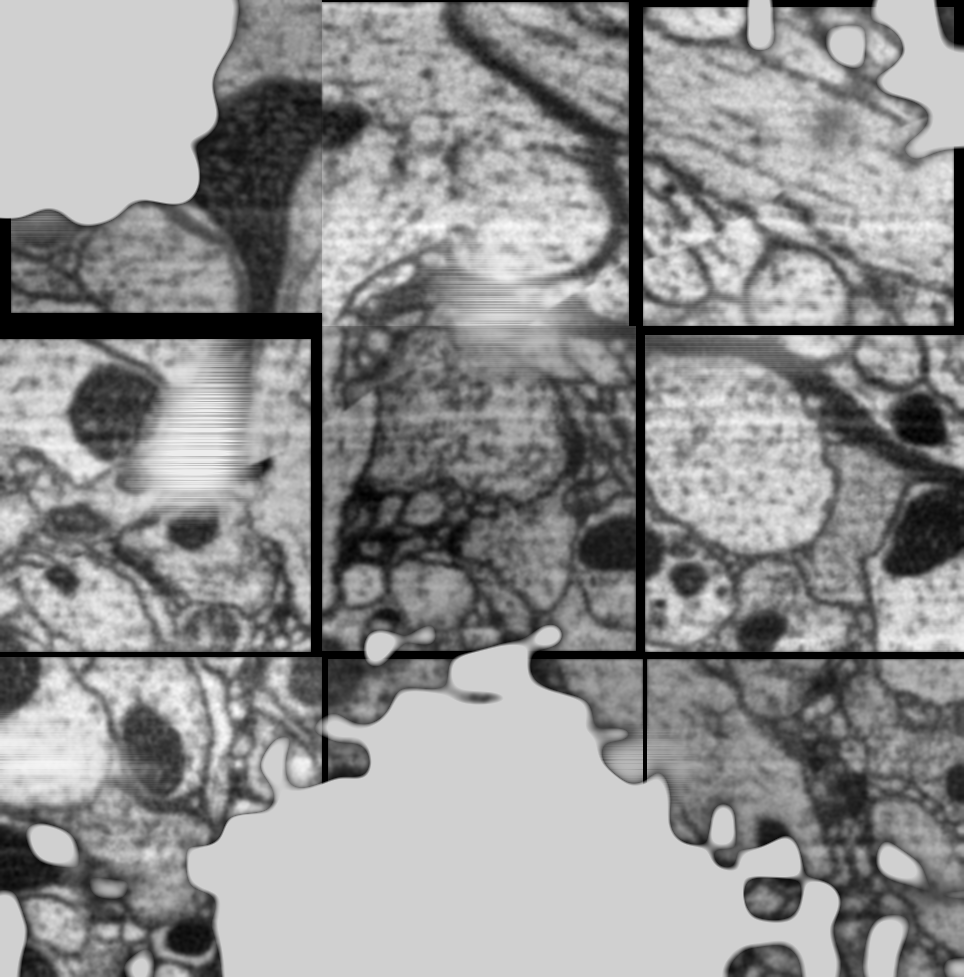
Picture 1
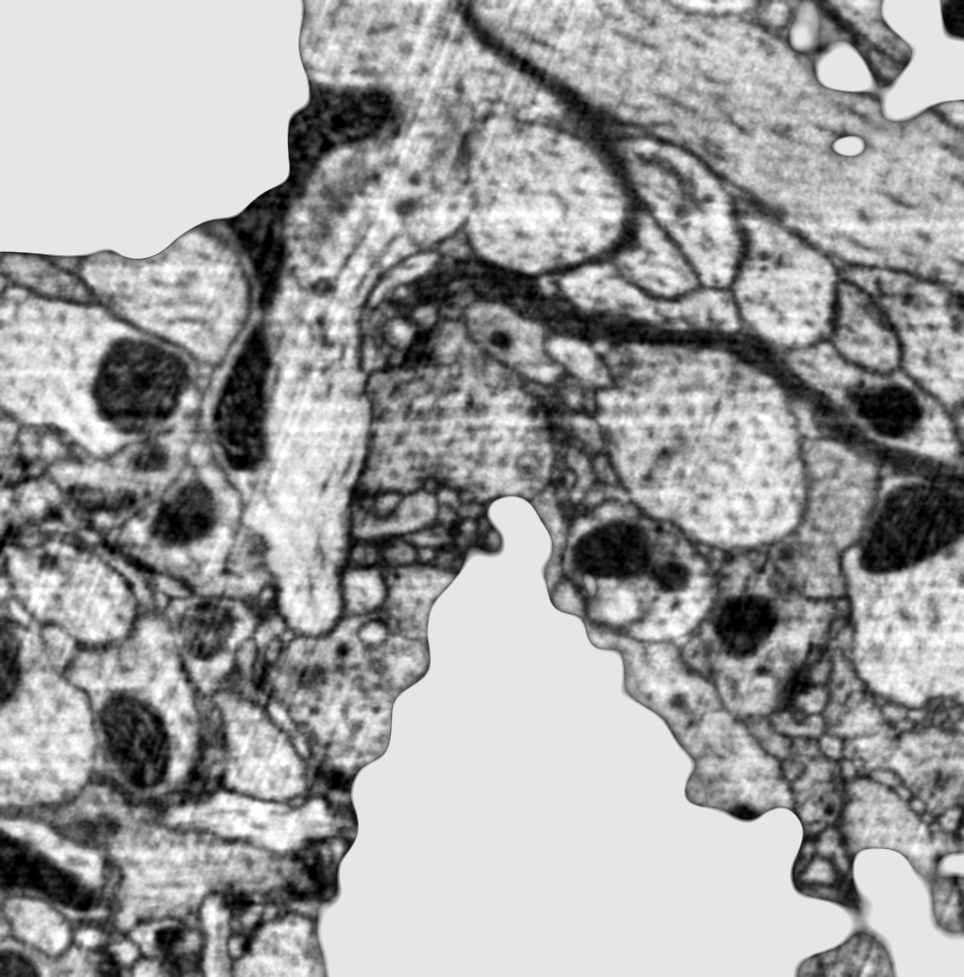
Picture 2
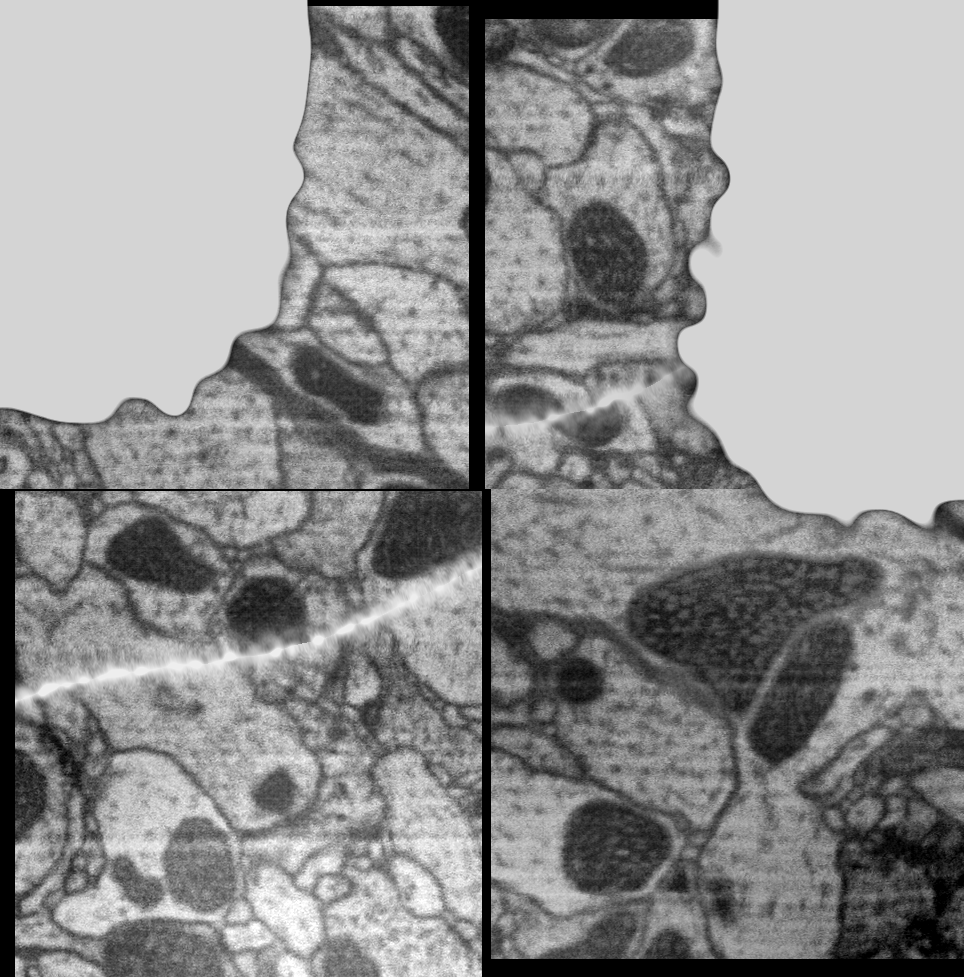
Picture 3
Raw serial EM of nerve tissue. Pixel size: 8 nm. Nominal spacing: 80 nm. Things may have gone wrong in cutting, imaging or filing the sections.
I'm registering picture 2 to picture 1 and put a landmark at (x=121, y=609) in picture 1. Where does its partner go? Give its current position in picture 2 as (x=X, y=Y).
(x=116, y=604)

